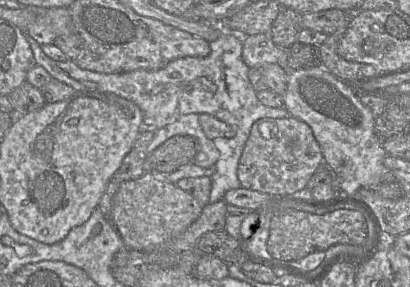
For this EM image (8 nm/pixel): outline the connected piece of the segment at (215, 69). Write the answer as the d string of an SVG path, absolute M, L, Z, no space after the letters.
M223 31L214 41L209 42L210 54L206 57L183 57L169 62L158 70L134 70L131 72L105 74L80 68L76 62L55 61L49 58L39 43L27 33L36 63L42 66L56 80L71 86L75 93L112 93L134 102L142 111L143 128L160 129L187 114L210 114L231 125L236 132L233 138L213 140L220 157L213 166L210 203L224 199L227 191L238 189L238 165L252 125L262 118L288 118L287 109L271 108L263 105L249 80L250 68L242 59L242 37Z

